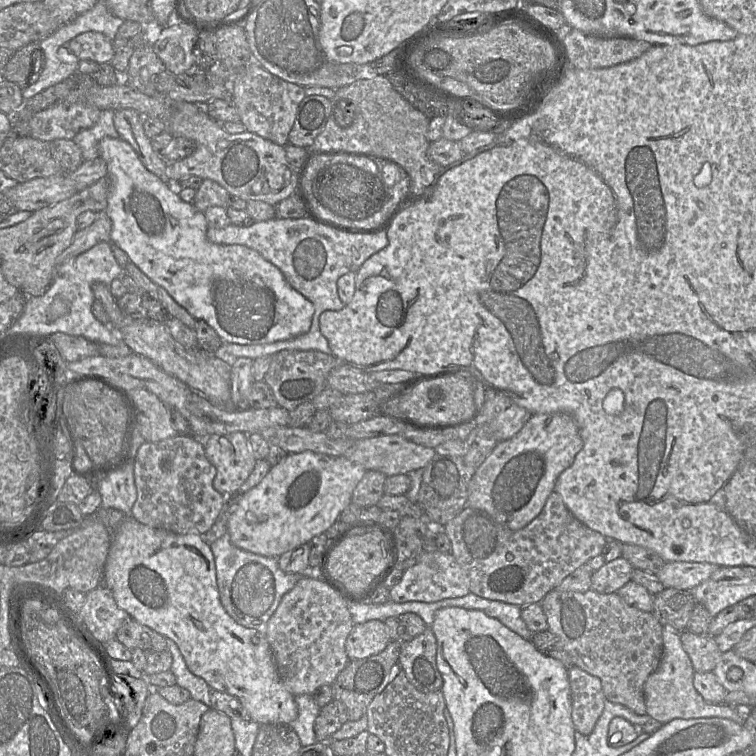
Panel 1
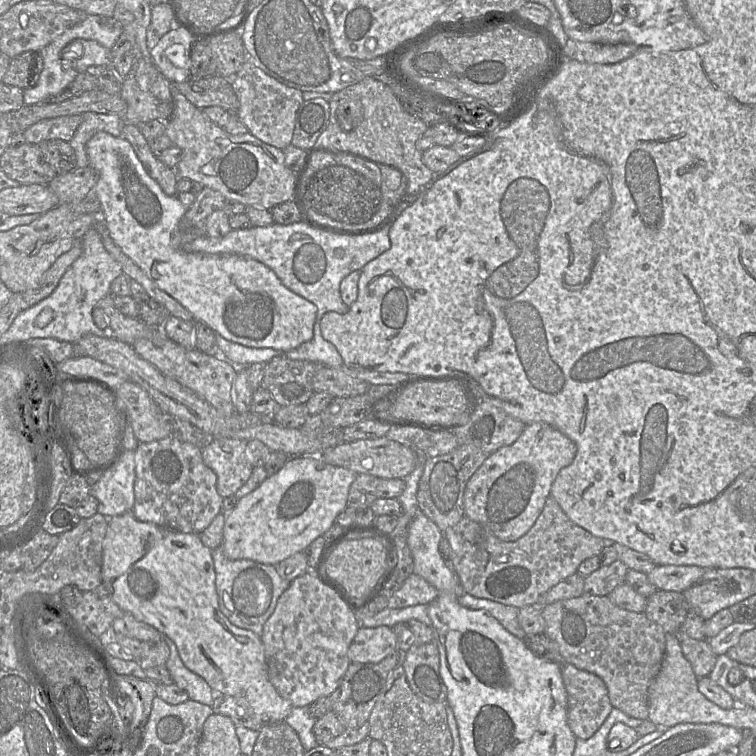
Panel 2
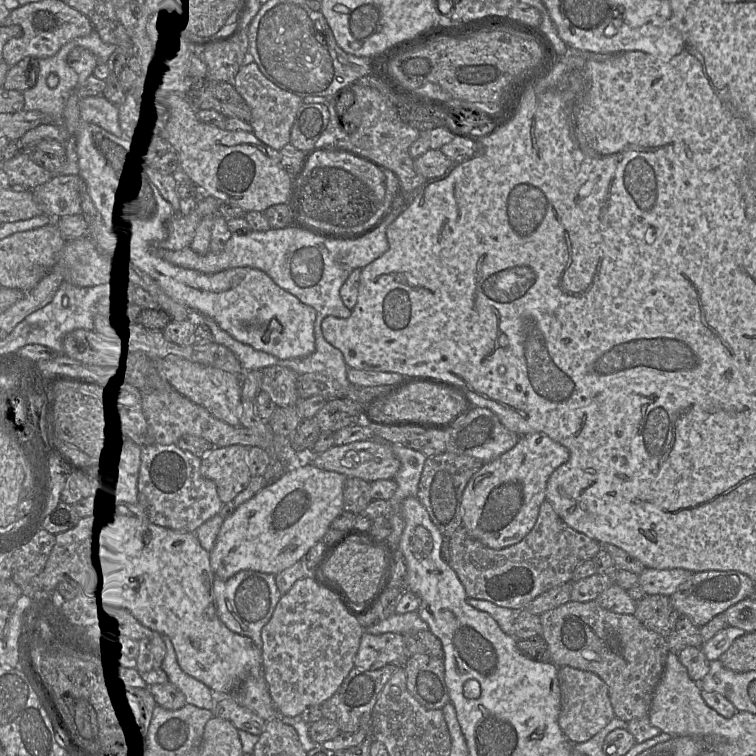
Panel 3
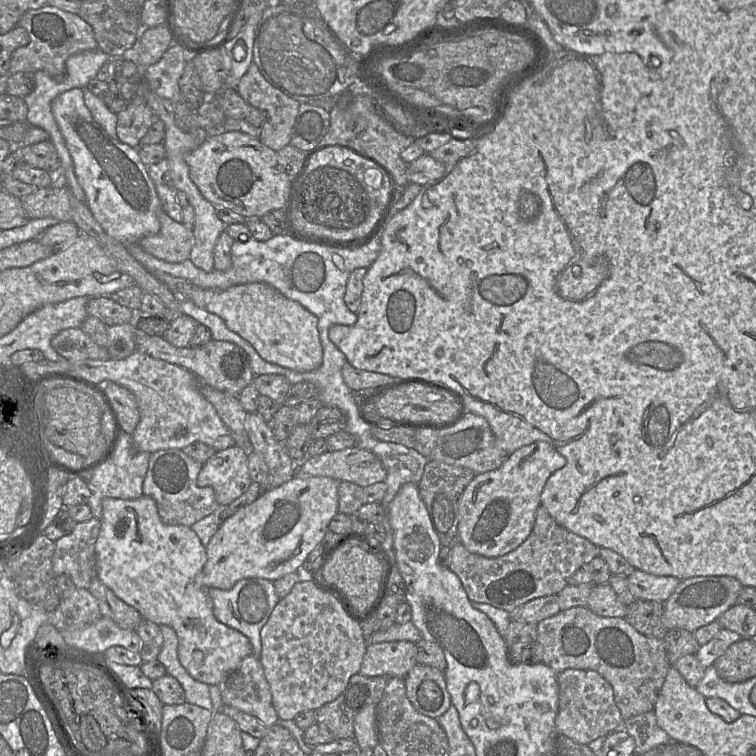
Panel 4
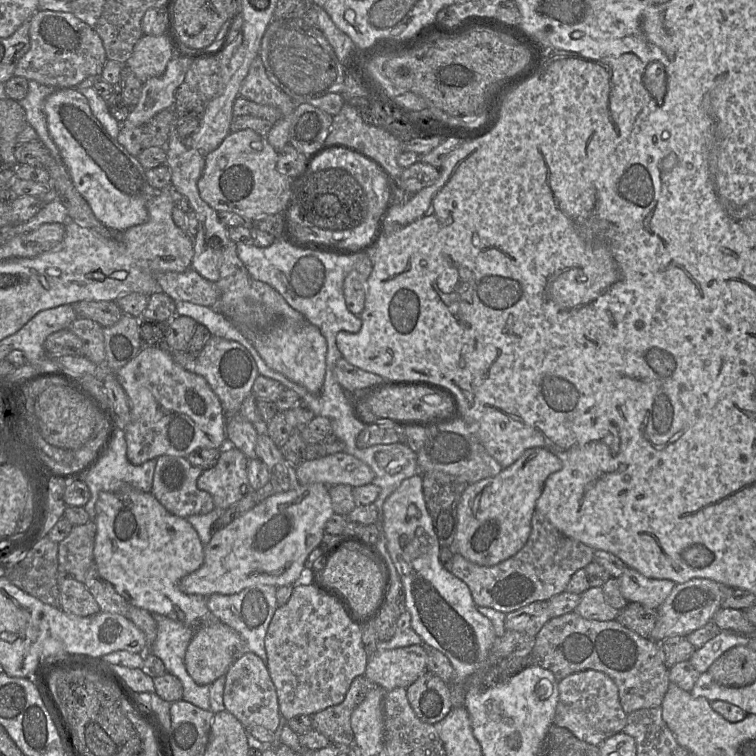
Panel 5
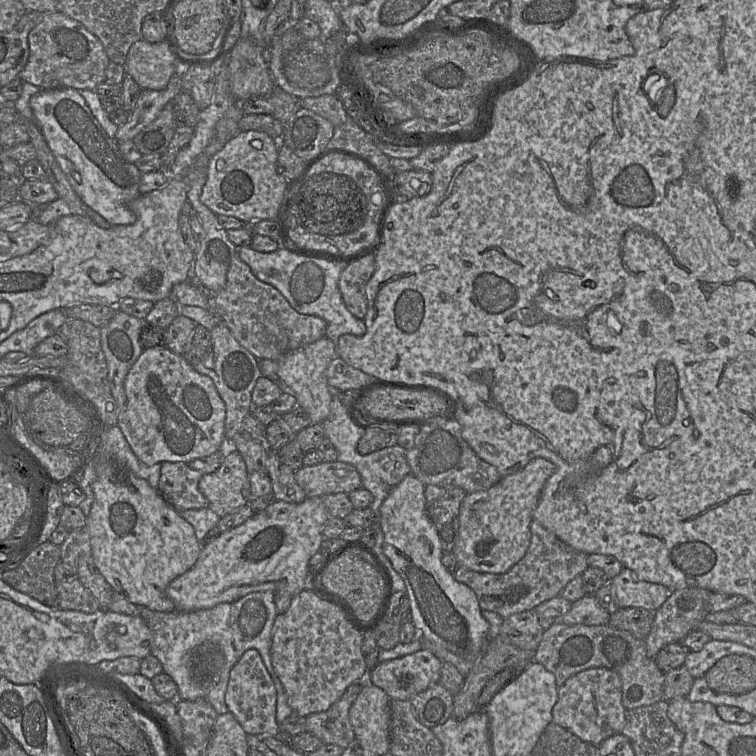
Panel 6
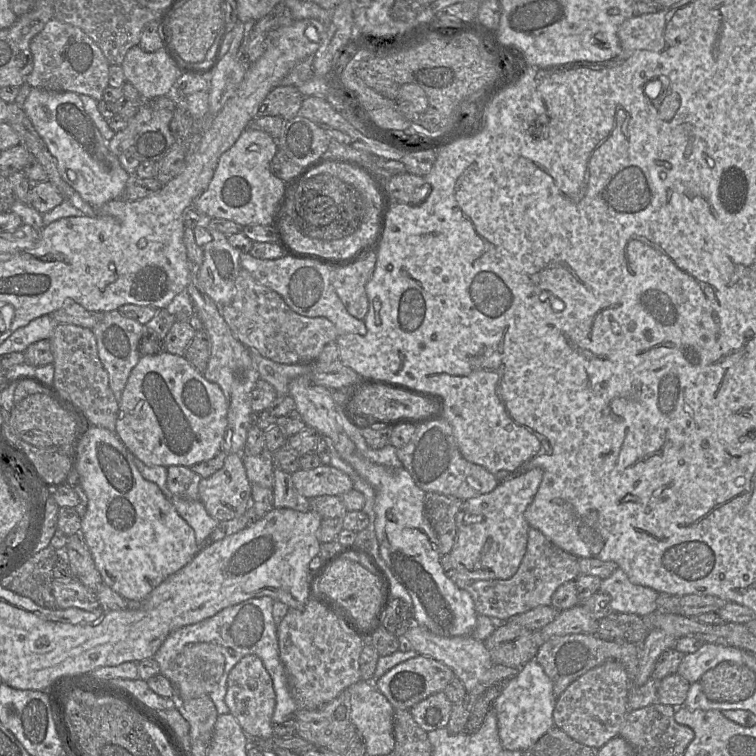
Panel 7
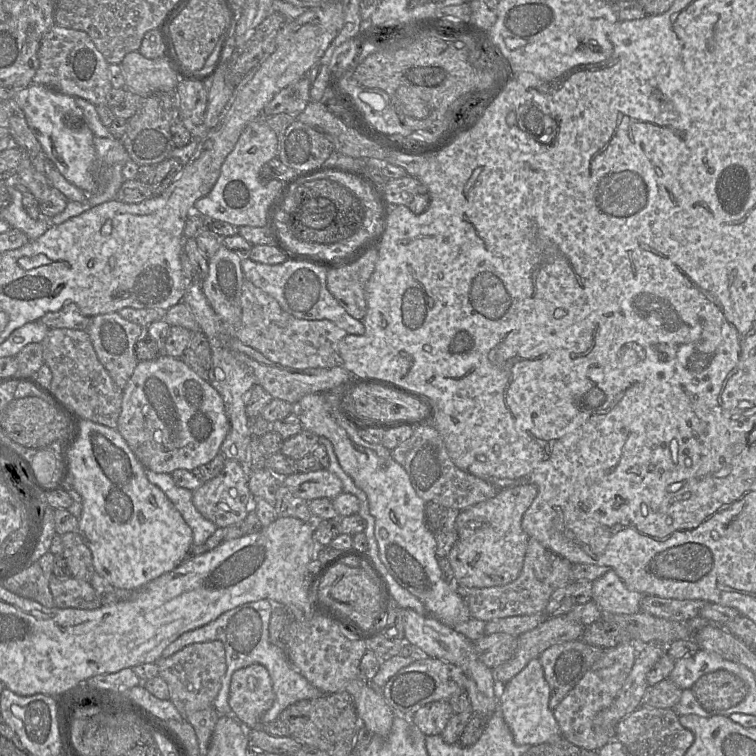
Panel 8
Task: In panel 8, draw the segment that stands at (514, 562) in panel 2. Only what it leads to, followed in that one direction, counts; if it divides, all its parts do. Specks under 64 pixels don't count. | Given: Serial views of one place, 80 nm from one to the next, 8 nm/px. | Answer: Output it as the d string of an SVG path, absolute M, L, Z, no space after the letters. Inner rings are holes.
M530 537L519 576L512 582L486 588L466 587L455 583L456 592L467 604L471 618L485 622L511 616L543 613L551 594L559 587L572 583L572 563Z

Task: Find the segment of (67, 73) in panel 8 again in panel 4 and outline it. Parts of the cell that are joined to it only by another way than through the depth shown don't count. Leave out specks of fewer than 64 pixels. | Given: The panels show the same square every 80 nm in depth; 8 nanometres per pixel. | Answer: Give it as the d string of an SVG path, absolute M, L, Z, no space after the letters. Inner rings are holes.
M46 4L38 9L26 11L17 26L26 29L29 43L17 48L11 55L9 72L35 73L44 71L57 82L66 77L66 60L73 54L98 48L93 29L79 15Z

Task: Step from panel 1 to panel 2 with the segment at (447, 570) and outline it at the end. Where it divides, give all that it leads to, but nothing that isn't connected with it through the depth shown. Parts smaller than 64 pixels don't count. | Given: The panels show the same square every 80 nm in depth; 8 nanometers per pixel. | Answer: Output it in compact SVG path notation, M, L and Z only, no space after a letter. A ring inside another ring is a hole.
M412 573L391 597L391 607L405 608L420 604L430 604L438 592L434 586L421 576Z

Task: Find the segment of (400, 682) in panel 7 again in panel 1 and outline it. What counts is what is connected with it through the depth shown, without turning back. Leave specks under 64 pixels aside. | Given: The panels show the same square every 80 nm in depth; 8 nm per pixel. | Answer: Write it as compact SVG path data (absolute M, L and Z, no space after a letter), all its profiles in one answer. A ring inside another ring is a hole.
M370 620L354 624L346 640L345 652L350 660L364 659L382 652L390 641L385 623Z

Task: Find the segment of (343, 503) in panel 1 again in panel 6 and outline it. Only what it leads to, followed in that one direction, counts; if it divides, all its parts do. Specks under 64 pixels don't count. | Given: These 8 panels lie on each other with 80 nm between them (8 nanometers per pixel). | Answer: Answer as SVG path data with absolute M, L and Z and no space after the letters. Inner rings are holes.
M307 497L301 503L275 500L241 525L207 540L193 567L172 580L166 588L166 594L179 612L209 609L220 603L234 602L252 592L272 591L296 595L309 588L314 570L308 574L308 562L320 551L324 539L323 528L330 517L320 497Z

